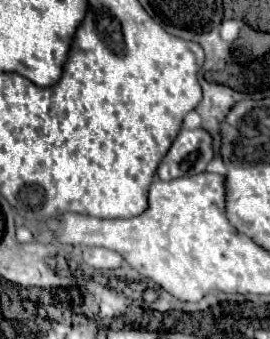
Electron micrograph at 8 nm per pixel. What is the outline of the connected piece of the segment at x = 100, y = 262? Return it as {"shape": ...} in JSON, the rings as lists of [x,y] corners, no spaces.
{"shape":[[[85,247],[83,259],[87,265],[91,265],[95,269],[117,269],[123,265],[123,257],[105,247]]]}

